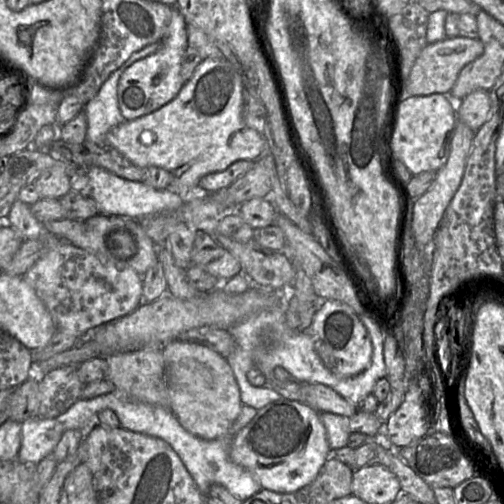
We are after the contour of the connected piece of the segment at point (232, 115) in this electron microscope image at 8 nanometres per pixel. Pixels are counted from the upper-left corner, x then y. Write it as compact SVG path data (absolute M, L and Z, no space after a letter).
M206 58L173 100L150 114L114 127L107 133L105 145L116 149L140 168L156 166L169 171L173 176L171 189L177 194L187 193L204 175L223 171L238 160L256 161L264 153L266 141L246 125L243 110L243 83L239 72L225 60Z

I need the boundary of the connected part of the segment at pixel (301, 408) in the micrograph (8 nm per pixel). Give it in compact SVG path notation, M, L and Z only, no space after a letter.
M280 399L258 410L256 416L235 436L230 451L231 460L249 470L263 489L278 493L293 493L315 480L328 460L331 448L320 414L298 401Z

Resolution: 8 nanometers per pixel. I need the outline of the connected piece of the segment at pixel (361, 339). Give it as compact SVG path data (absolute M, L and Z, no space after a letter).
M325 300L314 315L309 333L324 365L337 377L355 376L369 367L373 352L369 333L347 304L337 300Z

